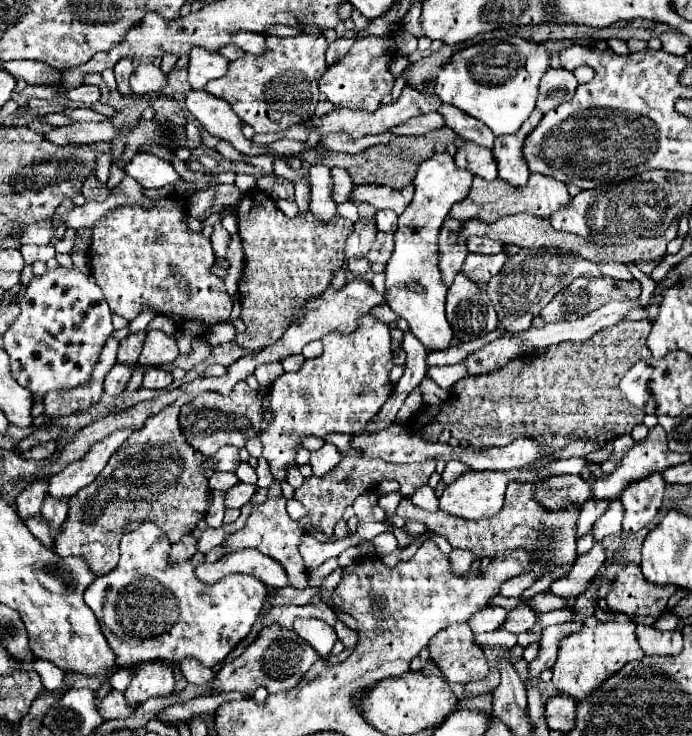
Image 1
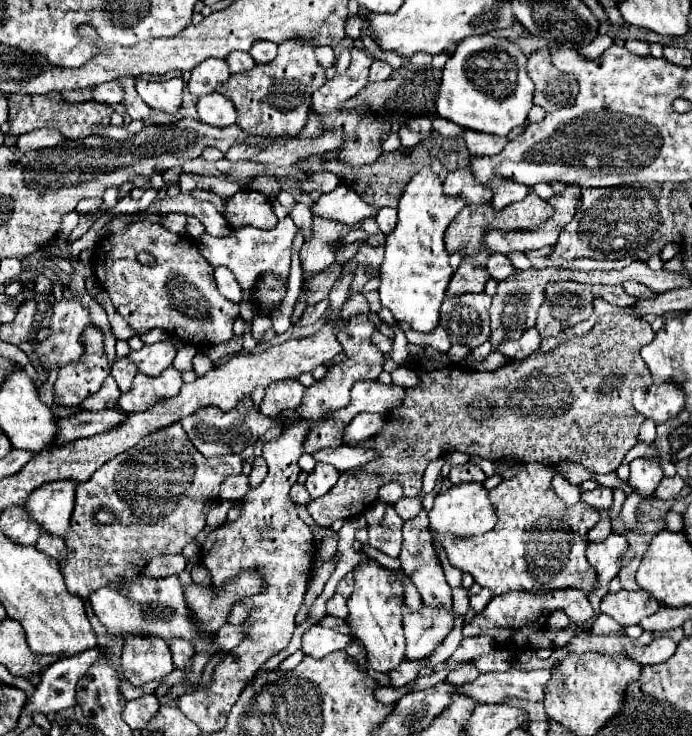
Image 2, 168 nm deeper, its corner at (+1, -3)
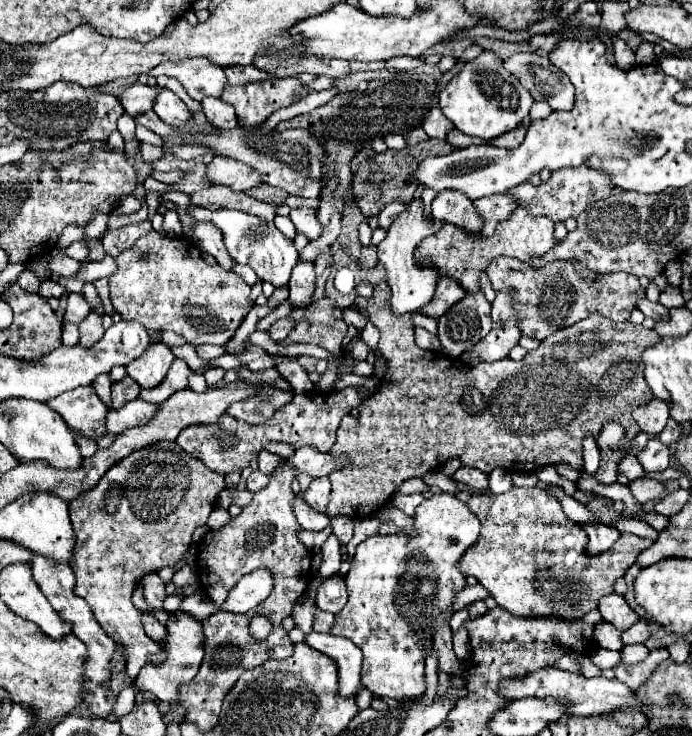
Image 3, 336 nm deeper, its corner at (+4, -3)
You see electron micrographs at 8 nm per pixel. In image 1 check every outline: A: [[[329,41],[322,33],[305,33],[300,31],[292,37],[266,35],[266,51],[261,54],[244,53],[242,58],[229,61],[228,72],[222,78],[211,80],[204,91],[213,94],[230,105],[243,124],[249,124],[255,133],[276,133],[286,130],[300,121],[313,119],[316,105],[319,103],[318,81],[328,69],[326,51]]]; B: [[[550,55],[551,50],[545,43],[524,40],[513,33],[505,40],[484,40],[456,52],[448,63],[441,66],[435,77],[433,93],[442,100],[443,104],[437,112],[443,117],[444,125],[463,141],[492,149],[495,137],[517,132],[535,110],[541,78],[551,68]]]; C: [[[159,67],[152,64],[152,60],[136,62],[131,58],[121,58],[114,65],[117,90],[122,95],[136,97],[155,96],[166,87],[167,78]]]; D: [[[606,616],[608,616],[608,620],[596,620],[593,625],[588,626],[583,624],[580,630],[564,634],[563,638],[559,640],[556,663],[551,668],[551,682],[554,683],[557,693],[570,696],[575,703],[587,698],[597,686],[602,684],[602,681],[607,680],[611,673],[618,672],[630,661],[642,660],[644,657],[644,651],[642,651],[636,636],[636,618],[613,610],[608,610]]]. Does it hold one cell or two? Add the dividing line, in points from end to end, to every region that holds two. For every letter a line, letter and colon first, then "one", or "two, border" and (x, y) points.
A: one
B: two, border (443, 103), (454, 105), (478, 119), (495, 136)
C: two, border (135, 64), (128, 80), (132, 94)
D: one

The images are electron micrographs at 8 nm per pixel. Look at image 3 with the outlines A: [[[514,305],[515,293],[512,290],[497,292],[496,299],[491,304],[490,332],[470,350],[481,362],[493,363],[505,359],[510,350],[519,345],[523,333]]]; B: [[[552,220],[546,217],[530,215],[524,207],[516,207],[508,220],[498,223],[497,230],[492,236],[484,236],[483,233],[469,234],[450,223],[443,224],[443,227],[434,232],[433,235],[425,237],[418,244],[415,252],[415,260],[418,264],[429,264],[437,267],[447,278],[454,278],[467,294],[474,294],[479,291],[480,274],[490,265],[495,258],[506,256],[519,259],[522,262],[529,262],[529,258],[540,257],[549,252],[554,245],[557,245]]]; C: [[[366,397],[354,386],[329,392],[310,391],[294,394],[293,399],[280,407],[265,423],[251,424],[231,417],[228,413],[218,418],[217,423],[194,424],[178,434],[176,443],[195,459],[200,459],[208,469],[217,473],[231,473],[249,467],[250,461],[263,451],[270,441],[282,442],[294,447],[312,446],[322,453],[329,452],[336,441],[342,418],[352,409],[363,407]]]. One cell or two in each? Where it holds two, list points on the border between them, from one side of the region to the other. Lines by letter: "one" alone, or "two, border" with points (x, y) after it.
A: one
B: one
C: one

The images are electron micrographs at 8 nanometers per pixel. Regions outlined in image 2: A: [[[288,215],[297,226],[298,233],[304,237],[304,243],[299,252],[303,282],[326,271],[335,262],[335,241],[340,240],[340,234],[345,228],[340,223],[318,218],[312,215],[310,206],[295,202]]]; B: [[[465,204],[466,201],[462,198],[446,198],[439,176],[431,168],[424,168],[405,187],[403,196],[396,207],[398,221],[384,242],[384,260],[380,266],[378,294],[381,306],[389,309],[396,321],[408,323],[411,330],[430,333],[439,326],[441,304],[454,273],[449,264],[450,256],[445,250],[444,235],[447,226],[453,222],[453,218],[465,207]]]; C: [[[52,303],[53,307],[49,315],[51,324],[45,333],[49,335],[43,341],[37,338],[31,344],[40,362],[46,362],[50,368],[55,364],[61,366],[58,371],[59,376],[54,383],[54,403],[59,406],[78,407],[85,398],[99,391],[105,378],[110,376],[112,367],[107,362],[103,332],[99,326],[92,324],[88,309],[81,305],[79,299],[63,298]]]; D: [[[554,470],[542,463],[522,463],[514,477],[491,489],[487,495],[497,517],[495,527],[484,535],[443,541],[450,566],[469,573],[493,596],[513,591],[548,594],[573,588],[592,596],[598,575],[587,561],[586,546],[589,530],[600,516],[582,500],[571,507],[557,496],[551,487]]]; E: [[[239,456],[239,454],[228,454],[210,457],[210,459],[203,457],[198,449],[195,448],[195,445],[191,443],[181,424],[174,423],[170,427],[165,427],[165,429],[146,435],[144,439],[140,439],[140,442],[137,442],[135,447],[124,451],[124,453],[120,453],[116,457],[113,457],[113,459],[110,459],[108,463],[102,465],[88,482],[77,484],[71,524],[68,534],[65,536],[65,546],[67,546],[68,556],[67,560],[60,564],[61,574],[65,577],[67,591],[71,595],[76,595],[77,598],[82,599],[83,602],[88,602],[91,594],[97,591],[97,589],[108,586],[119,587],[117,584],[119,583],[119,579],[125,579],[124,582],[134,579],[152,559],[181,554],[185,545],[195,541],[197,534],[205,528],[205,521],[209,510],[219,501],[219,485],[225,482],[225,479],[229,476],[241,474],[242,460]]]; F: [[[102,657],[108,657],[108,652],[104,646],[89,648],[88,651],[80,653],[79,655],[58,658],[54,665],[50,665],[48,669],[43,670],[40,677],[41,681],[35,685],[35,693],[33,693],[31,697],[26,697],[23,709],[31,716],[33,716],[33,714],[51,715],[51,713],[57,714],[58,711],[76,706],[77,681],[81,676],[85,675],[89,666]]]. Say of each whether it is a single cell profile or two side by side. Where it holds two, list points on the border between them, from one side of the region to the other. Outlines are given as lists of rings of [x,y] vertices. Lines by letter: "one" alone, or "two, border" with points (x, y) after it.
A: two, border (314, 216), (312, 218), (313, 234), (304, 240)
B: one
C: two, border (91, 324), (80, 334), (80, 341), (83, 345), (82, 353), (76, 360), (61, 366)
D: one
E: one
F: one

